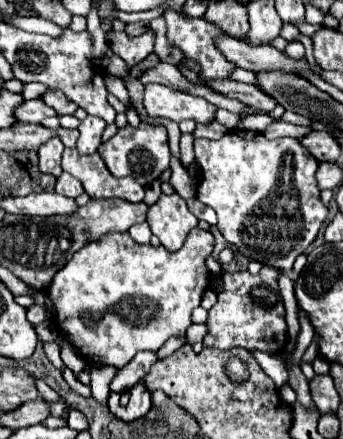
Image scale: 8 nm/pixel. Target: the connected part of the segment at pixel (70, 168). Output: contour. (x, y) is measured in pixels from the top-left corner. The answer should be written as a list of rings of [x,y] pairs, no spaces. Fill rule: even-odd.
[[[66,148],[62,156],[62,170],[78,178],[90,198],[122,198],[128,202],[144,200],[144,188],[132,176],[110,176],[100,154],[82,156],[80,152]]]

